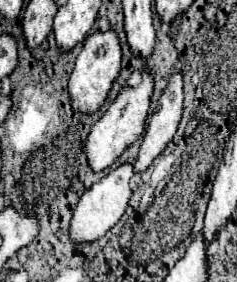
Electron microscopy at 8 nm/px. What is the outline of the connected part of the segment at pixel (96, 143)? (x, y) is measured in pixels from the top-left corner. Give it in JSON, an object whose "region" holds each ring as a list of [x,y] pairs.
{"region":[[[142,70],[140,74],[142,74],[142,82],[138,86],[124,84],[120,88],[116,100],[110,104],[110,108],[104,112],[104,116],[90,130],[90,136],[86,140],[86,154],[88,154],[90,168],[94,172],[102,172],[104,168],[108,168],[144,132],[150,98],[154,92],[154,74],[150,70]]]}

